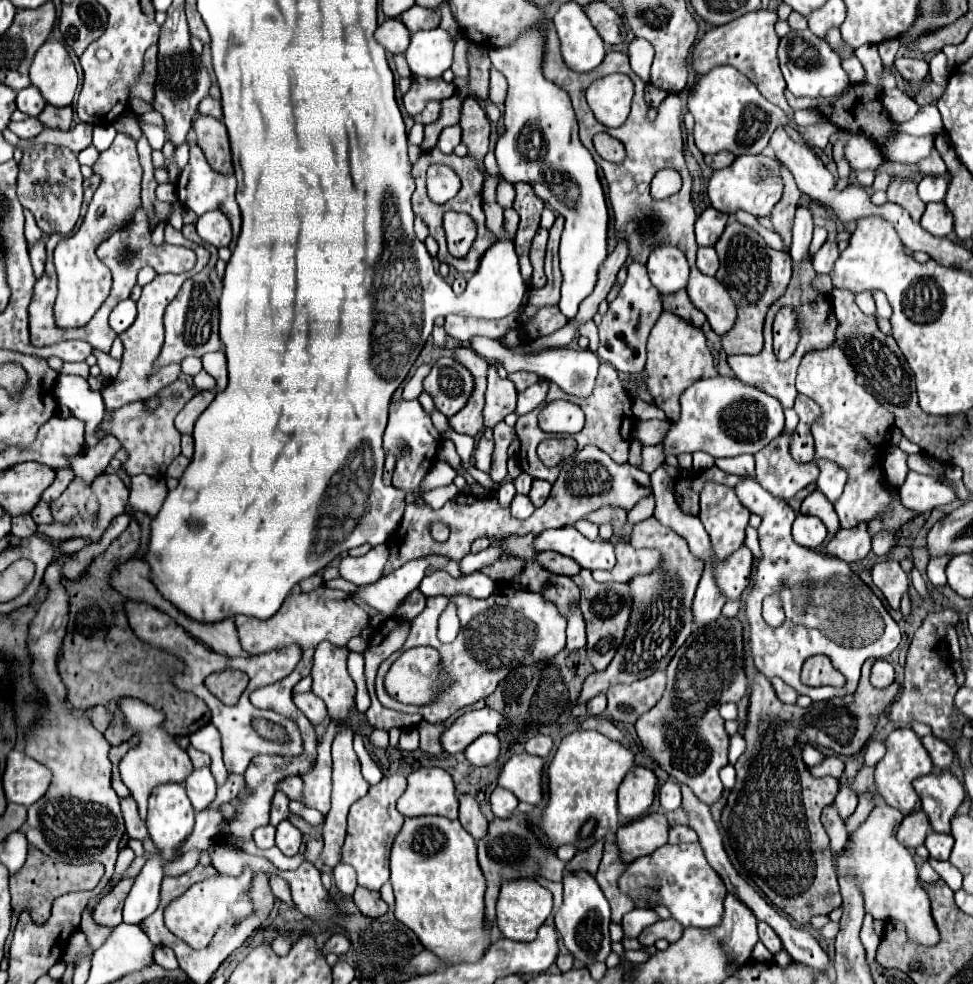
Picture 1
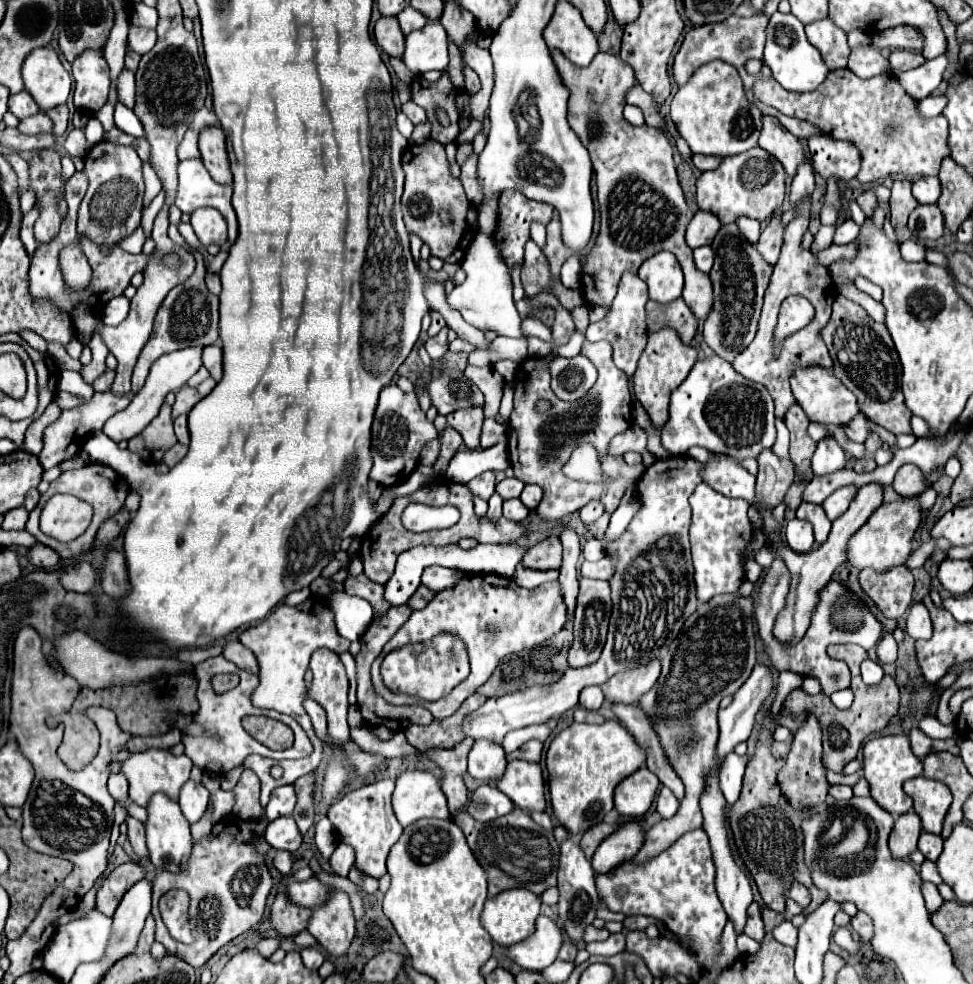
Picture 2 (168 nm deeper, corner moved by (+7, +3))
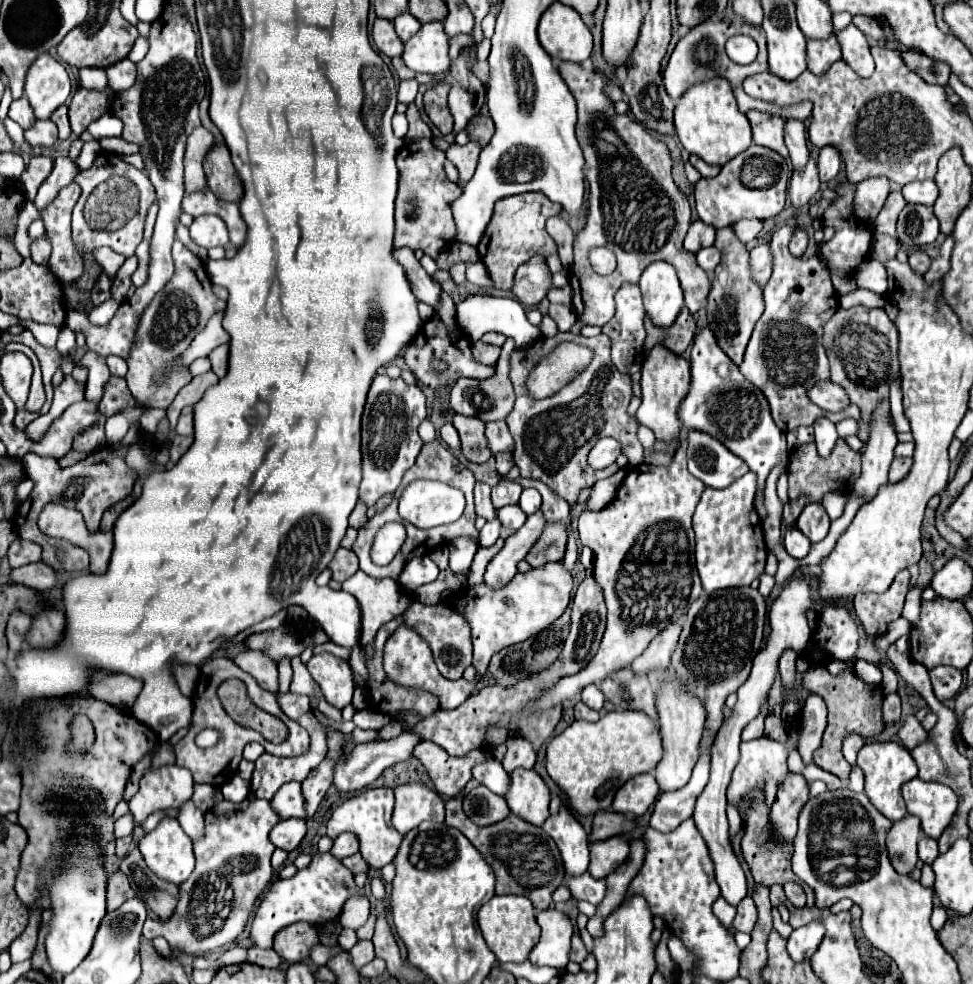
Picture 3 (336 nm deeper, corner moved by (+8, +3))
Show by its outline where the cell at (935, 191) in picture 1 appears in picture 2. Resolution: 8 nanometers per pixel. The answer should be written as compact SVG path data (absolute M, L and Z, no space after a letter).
M931 176L931 178L919 178L913 182L913 196L919 204L937 204L939 196L941 196L941 186L939 186L939 178Z

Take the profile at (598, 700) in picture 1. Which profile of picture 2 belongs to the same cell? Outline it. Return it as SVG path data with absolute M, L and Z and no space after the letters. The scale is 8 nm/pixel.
M589 686L581 692L581 698L579 698L579 706L587 708L587 710L599 710L601 704L603 704L603 692L601 692L601 686Z

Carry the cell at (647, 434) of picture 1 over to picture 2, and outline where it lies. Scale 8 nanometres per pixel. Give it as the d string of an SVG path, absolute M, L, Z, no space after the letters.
M633 424L627 432L615 436L615 438L611 440L609 448L607 448L607 452L609 452L611 456L623 456L623 454L629 452L629 450L633 450L633 452L638 452L642 455L646 468L656 460L647 450L647 434L645 434L637 424Z

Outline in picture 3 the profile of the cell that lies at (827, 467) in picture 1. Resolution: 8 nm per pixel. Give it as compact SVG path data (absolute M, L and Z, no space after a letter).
M822 418L822 420L816 420L814 424L814 434L816 434L816 446L818 446L818 454L822 458L828 458L832 448L836 446L836 440L838 440L838 432L836 432L836 426Z

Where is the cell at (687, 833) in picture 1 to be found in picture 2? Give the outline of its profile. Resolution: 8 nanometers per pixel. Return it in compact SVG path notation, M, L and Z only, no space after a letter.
M713 596L687 618L679 636L671 642L669 652L663 658L659 680L639 700L639 706L653 720L667 758L683 780L687 794L675 816L657 822L645 832L643 846L633 858L635 864L655 858L685 832L701 828L703 818L699 810L699 796L705 788L705 776L715 764L715 744L719 738L719 702L723 696L735 694L739 686L749 678L757 662L755 632L755 608L751 596Z

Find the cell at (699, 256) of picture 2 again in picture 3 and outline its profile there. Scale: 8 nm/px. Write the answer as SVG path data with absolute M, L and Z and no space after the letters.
M710 246L710 248L698 250L698 252L696 252L696 258L698 258L700 268L706 270L708 274L712 274L714 268L716 268L716 264L720 262L720 252L718 252L714 246Z

